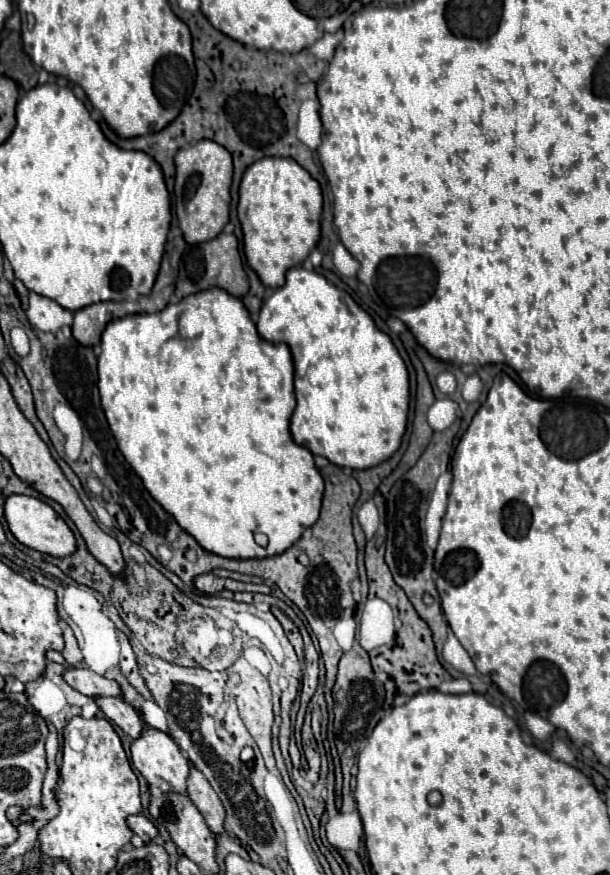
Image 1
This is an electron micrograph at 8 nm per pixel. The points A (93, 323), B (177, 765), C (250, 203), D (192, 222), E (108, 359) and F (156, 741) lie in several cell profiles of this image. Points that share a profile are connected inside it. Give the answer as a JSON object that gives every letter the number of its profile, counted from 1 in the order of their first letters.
{"A":1,"B":2,"C":3,"D":4,"E":5,"F":2}

